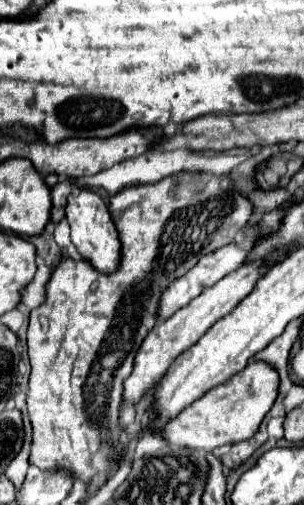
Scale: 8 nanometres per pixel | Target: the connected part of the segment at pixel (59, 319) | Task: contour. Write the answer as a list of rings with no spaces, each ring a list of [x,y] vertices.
[[[172,174],[172,178],[164,178],[160,182],[154,184],[136,184],[130,188],[120,190],[118,194],[114,194],[108,202],[108,212],[112,214],[112,220],[116,224],[118,230],[118,238],[122,244],[122,254],[120,254],[120,266],[116,268],[116,272],[112,274],[100,274],[94,266],[90,266],[88,260],[72,260],[72,258],[64,258],[62,262],[58,262],[52,270],[52,276],[46,284],[46,300],[34,308],[30,312],[30,324],[28,324],[28,358],[30,358],[30,382],[28,382],[28,394],[26,394],[26,406],[28,406],[28,416],[30,416],[30,424],[32,424],[32,446],[30,446],[30,458],[28,462],[32,466],[38,466],[40,470],[64,470],[68,474],[72,474],[74,480],[84,482],[86,486],[90,486],[94,482],[96,476],[104,474],[110,476],[112,474],[112,462],[120,462],[126,454],[124,444],[120,442],[120,404],[122,404],[122,384],[124,380],[130,376],[132,366],[134,366],[134,356],[142,344],[142,340],[146,338],[146,334],[152,330],[152,326],[156,324],[156,312],[158,312],[158,304],[160,304],[160,296],[162,292],[170,286],[170,282],[174,282],[178,276],[184,276],[192,266],[196,266],[196,262],[214,252],[216,248],[226,246],[228,242],[234,240],[236,232],[240,232],[250,216],[254,214],[254,204],[232,190],[224,190],[222,182],[224,176],[218,174]]]

